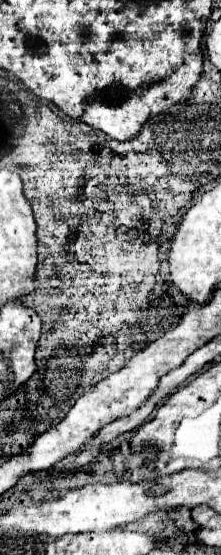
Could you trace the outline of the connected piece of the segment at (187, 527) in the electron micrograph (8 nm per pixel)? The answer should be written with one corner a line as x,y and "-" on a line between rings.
178,507
170,509
173,513
170,515
171,519
173,519
173,523
175,523
175,527
177,529
181,529
181,531
197,531
199,529
199,525
197,523
193,523
193,519
191,519
191,509
187,507

